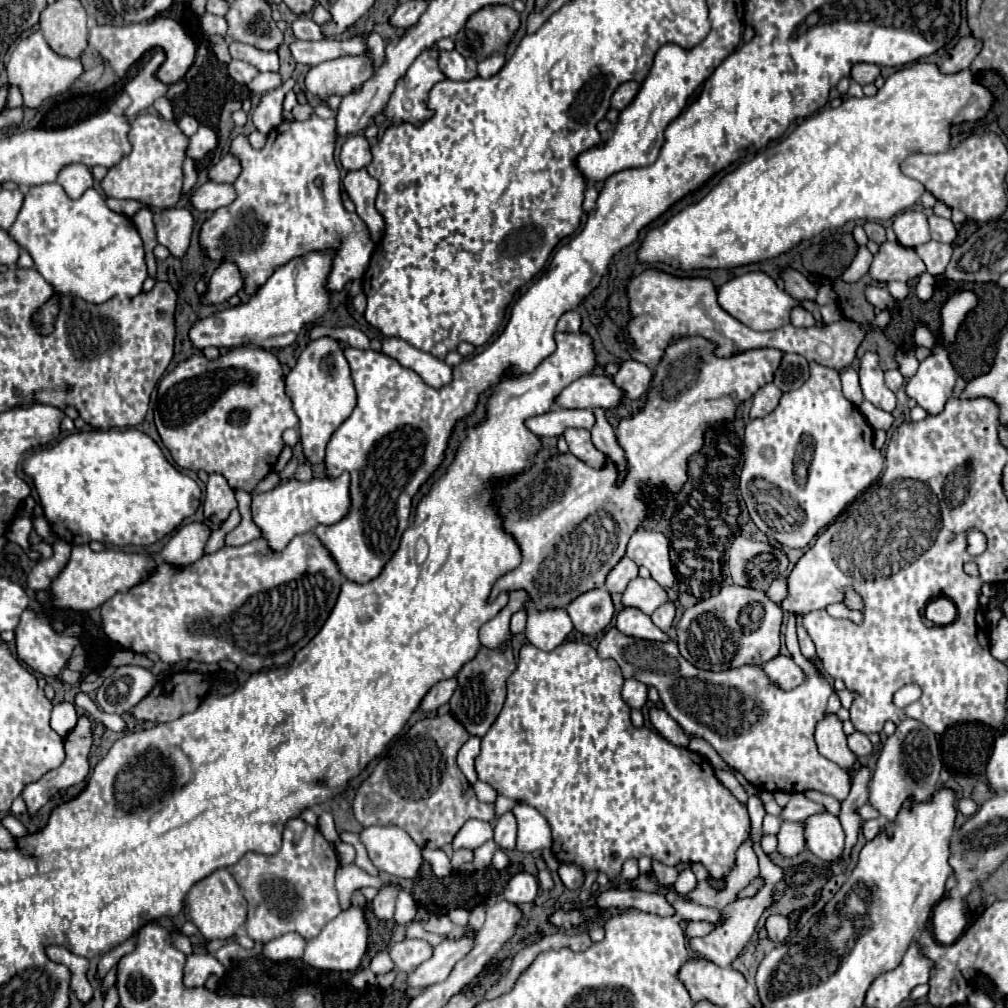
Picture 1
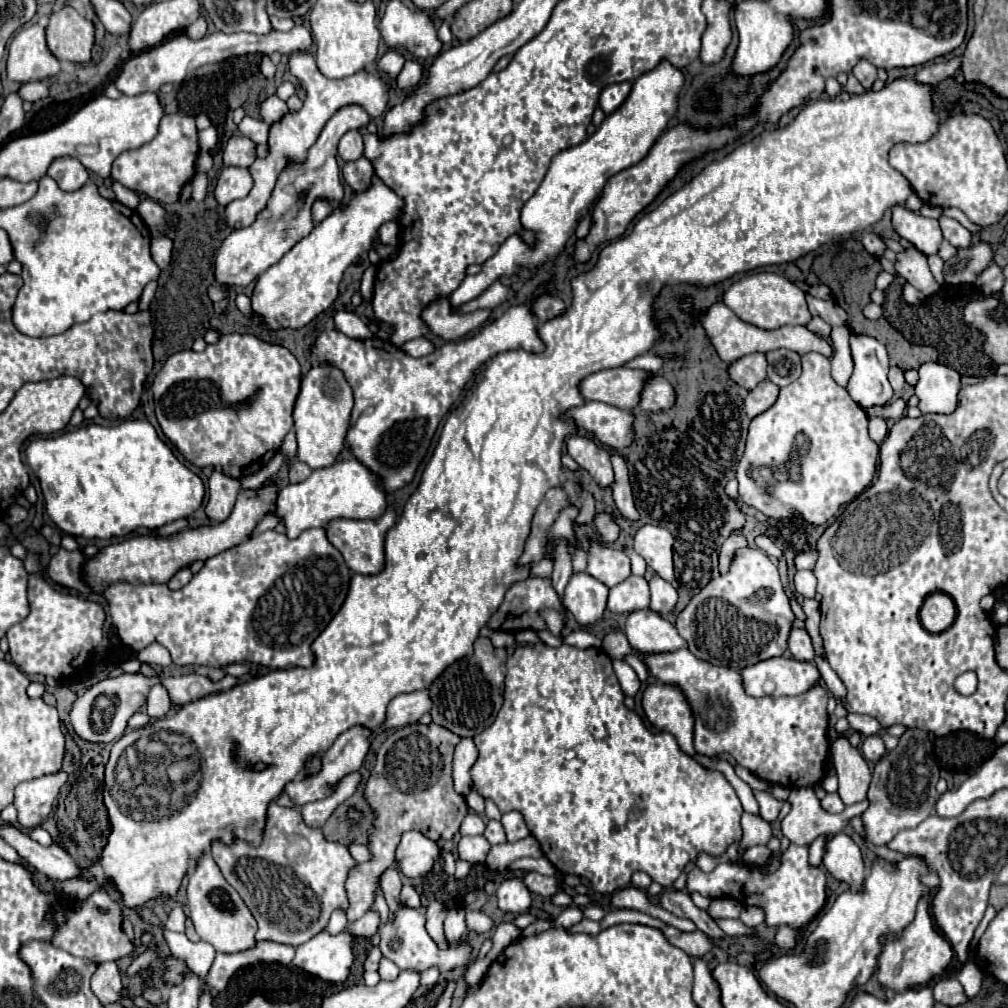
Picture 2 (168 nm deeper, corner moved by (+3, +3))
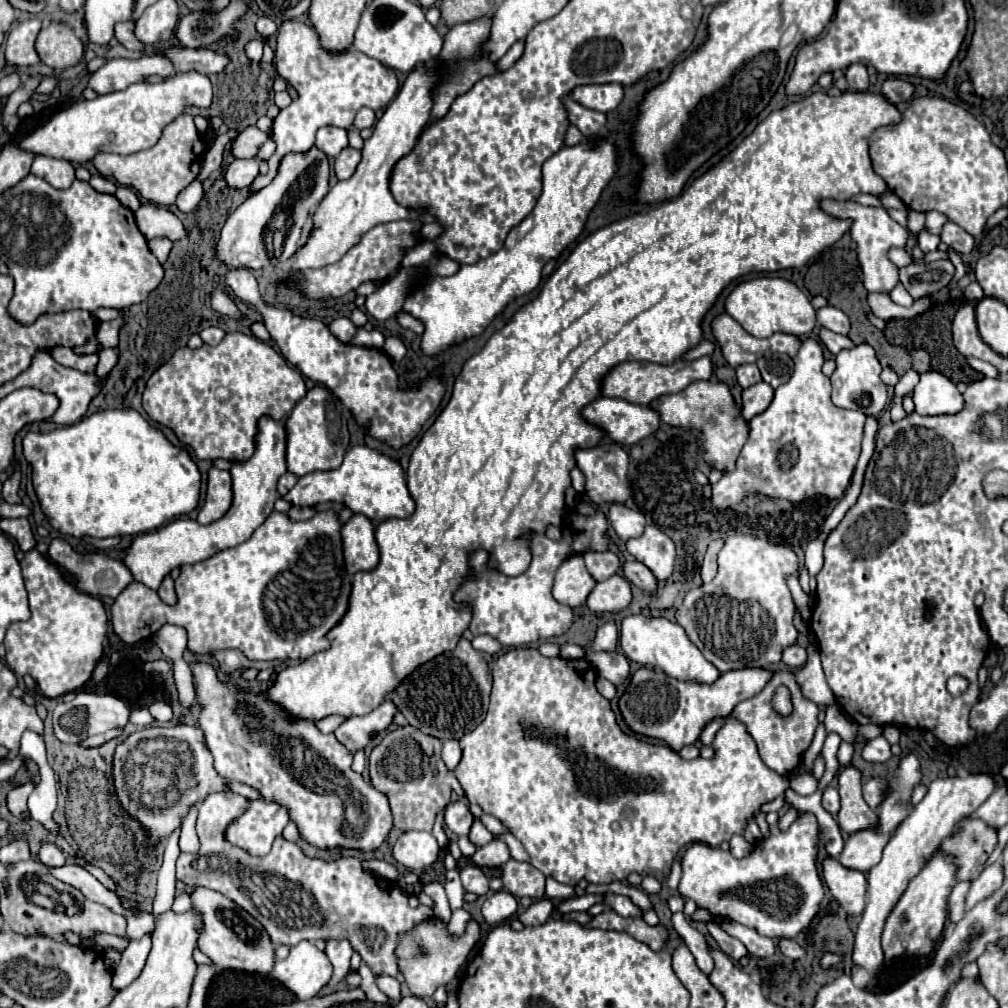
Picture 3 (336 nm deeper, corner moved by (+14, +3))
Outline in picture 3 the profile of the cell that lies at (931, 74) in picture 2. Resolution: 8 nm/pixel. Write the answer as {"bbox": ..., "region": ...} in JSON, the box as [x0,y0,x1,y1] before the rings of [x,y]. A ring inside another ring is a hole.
{"bbox":[881,78,915,104],"region":[[[887,78],[883,82],[883,88],[881,92],[893,102],[893,104],[899,104],[903,100],[911,100],[913,92],[915,92],[915,86],[909,82],[909,80],[901,80],[901,78]]]}

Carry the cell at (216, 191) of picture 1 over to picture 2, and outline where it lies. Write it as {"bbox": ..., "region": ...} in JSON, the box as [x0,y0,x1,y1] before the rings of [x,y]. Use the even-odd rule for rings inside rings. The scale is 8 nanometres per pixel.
{"bbox":[214,166,252,206],"region":[[[226,166],[220,174],[218,186],[214,188],[214,196],[216,200],[226,206],[232,200],[244,198],[248,196],[248,192],[252,190],[252,176],[248,172],[248,168],[238,168],[238,166]]]}

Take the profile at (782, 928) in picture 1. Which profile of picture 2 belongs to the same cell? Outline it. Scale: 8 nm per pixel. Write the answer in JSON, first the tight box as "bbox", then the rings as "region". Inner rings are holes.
{"bbox":[776,926,796,950],"region":[[[780,926],[776,930],[776,944],[782,948],[782,950],[794,950],[796,946],[796,932],[788,926]]]}

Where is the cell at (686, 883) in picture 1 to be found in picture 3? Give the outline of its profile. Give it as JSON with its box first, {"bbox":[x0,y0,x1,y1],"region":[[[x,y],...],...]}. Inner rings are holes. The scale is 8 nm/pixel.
{"bbox":[679,812,823,938],"region":[[[777,812],[767,814],[767,822],[771,828],[771,836],[767,840],[761,840],[753,854],[749,858],[733,858],[729,852],[723,852],[721,848],[711,848],[707,844],[691,844],[681,860],[683,876],[679,884],[679,892],[685,898],[691,898],[697,902],[697,906],[711,910],[713,914],[721,918],[729,918],[733,922],[739,922],[747,928],[755,928],[761,936],[767,938],[795,938],[803,928],[811,924],[815,914],[819,912],[821,900],[823,900],[823,882],[819,878],[815,858],[817,858],[817,820],[813,814],[803,814],[799,820],[795,820],[789,830],[779,832],[777,828]]]}

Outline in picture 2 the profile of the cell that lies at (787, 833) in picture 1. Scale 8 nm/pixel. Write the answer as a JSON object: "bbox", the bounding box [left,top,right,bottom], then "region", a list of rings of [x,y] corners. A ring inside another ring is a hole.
{"bbox":[782,788,870,846],"region":[[[794,788],[794,790],[790,792],[788,802],[792,804],[792,810],[790,810],[790,814],[782,820],[782,832],[784,832],[784,836],[786,836],[790,842],[802,844],[802,846],[812,844],[820,834],[838,834],[838,832],[842,832],[842,830],[848,826],[848,822],[850,822],[852,818],[856,818],[856,816],[862,816],[862,812],[864,812],[864,810],[868,808],[868,804],[870,804],[868,800],[864,800],[864,802],[860,802],[860,804],[846,806],[846,810],[840,812],[840,814],[828,814],[828,812],[820,806],[820,800],[816,798],[814,788]]]}

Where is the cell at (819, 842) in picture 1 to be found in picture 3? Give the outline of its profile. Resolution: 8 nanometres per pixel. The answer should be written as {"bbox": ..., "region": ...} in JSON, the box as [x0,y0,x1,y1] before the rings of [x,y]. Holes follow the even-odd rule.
{"bbox":[823,856,867,916],"region":[[[827,856],[823,860],[823,878],[839,902],[839,906],[853,916],[859,916],[865,908],[865,894],[867,894],[867,880],[861,872],[845,868],[837,858]]]}

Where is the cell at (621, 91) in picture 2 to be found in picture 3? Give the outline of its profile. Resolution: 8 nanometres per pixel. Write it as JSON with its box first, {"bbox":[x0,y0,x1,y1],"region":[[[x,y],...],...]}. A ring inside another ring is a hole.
{"bbox":[571,84,623,112],"region":[[[593,84],[593,86],[577,86],[571,98],[585,108],[597,112],[613,112],[623,100],[623,86],[621,84]]]}

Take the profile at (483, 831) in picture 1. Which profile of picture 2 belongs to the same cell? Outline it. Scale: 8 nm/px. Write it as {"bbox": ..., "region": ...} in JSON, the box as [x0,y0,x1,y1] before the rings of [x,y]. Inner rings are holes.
{"bbox":[460,812,486,836],"region":[[[468,812],[466,818],[462,820],[462,826],[460,826],[460,834],[462,836],[468,836],[468,834],[482,834],[486,828],[484,824],[484,818],[478,816],[476,812]]]}

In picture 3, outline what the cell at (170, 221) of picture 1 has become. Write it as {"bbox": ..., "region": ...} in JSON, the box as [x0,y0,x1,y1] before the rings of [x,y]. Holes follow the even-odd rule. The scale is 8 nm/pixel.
{"bbox":[115,186,141,212],"region":[[[119,186],[119,188],[117,188],[115,198],[117,198],[125,208],[129,208],[129,210],[133,210],[133,212],[137,212],[137,210],[139,210],[139,206],[141,206],[139,196],[137,196],[133,190],[125,188],[125,186]]]}

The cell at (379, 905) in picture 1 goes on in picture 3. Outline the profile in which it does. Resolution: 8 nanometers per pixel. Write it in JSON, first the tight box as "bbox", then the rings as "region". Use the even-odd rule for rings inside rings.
{"bbox":[325,940,353,986],"region":[[[327,940],[325,954],[333,964],[333,978],[331,978],[329,984],[335,986],[349,972],[349,960],[351,960],[351,954],[353,954],[351,942],[349,940]]]}

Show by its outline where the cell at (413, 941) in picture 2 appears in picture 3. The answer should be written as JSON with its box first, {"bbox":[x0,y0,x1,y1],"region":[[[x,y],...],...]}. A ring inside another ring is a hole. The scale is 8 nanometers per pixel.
{"bbox":[177,794,433,976],"region":[[[211,794],[201,802],[199,818],[197,818],[201,848],[197,854],[179,854],[177,880],[181,880],[187,886],[205,886],[225,894],[229,900],[233,900],[237,906],[249,912],[265,928],[273,944],[295,946],[301,940],[349,938],[353,948],[361,954],[361,958],[367,962],[373,974],[397,976],[399,964],[397,964],[395,950],[399,946],[399,938],[432,918],[433,910],[425,904],[411,908],[407,904],[407,894],[397,884],[365,872],[361,868],[361,862],[351,856],[343,856],[333,862],[323,858],[309,858],[295,842],[289,842],[283,836],[275,838],[275,844],[269,854],[265,856],[247,854],[243,848],[231,844],[225,838],[227,826],[231,826],[231,822],[239,818],[247,808],[249,808],[249,800],[239,794]]]}

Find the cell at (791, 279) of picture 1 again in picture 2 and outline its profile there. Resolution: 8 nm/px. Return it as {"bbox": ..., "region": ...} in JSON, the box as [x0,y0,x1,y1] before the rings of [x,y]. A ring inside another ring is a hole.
{"bbox":[808,296,848,326],"region":[[[808,296],[808,308],[812,312],[812,316],[820,316],[824,322],[832,324],[832,326],[848,326],[848,314],[844,308],[836,306],[836,302],[828,302],[828,300],[818,300],[814,296]]]}

